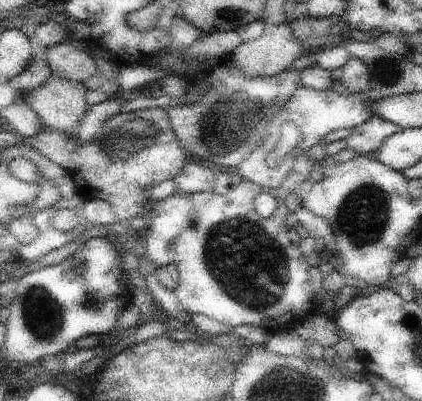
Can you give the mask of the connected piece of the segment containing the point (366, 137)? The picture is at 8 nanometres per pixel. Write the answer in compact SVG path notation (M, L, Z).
M371 115L364 124L352 129L346 140L346 146L350 150L355 150L358 155L368 154L378 150L386 138L390 138L392 134L402 129L396 123Z

